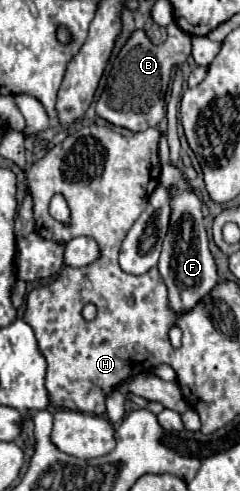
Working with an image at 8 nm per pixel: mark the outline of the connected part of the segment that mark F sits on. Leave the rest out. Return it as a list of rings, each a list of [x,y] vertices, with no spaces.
[[[165,163],[165,165],[161,165],[159,179],[163,185],[177,185],[179,187],[179,193],[171,203],[173,213],[171,213],[167,237],[163,241],[159,271],[161,271],[163,281],[167,281],[171,309],[175,313],[181,313],[181,311],[189,311],[193,305],[197,305],[201,301],[201,297],[205,297],[215,287],[217,271],[215,271],[213,255],[209,251],[207,231],[205,231],[205,223],[203,223],[203,213],[201,213],[201,201],[197,199],[197,195],[191,193],[187,183],[183,181],[181,169]]]

